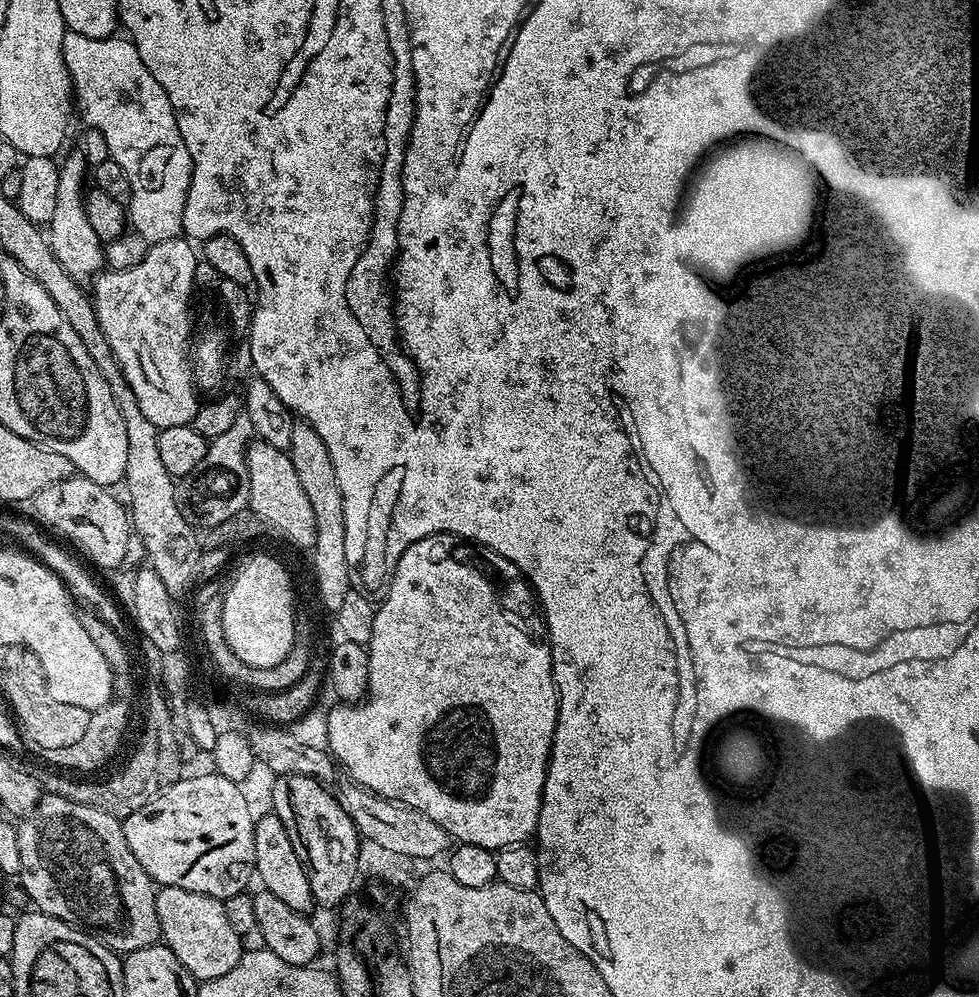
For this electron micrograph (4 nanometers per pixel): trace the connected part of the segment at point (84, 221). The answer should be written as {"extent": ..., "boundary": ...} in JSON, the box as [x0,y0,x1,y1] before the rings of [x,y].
{"extent":[46,152,106,286],"boundary":[[[72,152],[65,160],[59,161],[60,173],[58,174],[58,202],[54,209],[54,218],[46,225],[48,245],[54,250],[54,258],[62,262],[62,270],[74,278],[74,282],[81,286],[88,286],[100,275],[106,264],[106,248],[94,234],[89,219],[86,218],[86,183],[90,176],[90,164],[84,161],[80,152]]]}

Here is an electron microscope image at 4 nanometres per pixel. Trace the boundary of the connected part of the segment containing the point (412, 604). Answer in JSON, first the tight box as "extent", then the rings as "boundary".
{"extent":[327,532,560,850],"boundary":[[[436,532],[433,536],[416,540],[398,558],[396,568],[391,572],[388,593],[380,600],[372,618],[372,633],[366,646],[370,662],[368,694],[355,704],[337,703],[337,708],[328,716],[327,751],[343,771],[344,768],[348,771],[347,779],[351,783],[360,784],[385,800],[395,800],[397,804],[418,810],[426,814],[426,818],[434,818],[434,822],[438,822],[453,841],[493,850],[522,844],[535,837],[548,773],[548,757],[552,754],[552,739],[560,718],[560,702],[556,698],[556,683],[552,677],[548,625],[528,581],[517,578],[519,576],[518,566],[506,558],[496,552],[481,550],[475,543],[450,532]]]}

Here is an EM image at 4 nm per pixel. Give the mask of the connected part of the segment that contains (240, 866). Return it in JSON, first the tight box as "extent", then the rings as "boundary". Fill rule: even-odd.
{"extent":[122,770,256,901],"boundary":[[[208,770],[205,776],[192,776],[189,780],[188,777],[181,778],[178,782],[174,782],[174,786],[170,786],[165,792],[159,792],[151,802],[146,806],[142,806],[142,810],[134,810],[134,814],[130,814],[122,821],[126,846],[130,846],[130,854],[134,854],[134,858],[138,858],[142,870],[146,870],[146,874],[153,882],[165,888],[190,890],[223,901],[234,894],[245,891],[249,887],[247,884],[254,880],[256,870],[256,863],[254,862],[254,830],[256,826],[254,815],[252,816],[252,808],[248,805],[247,798],[244,797],[244,790],[241,785],[230,782],[230,778],[222,778],[215,770]]]}

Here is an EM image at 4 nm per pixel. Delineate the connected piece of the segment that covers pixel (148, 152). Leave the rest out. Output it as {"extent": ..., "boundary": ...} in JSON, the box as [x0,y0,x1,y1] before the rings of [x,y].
{"extent":[62,31,192,245],"boundary":[[[65,31],[62,38],[62,56],[69,76],[72,77],[74,104],[81,116],[108,147],[107,155],[121,166],[130,182],[130,202],[127,206],[128,219],[135,235],[146,238],[149,245],[161,244],[177,239],[184,230],[186,198],[192,181],[192,159],[186,142],[178,130],[176,111],[170,106],[166,90],[146,70],[146,62],[138,54],[131,39],[111,38],[99,40],[86,38],[83,34]]]}

